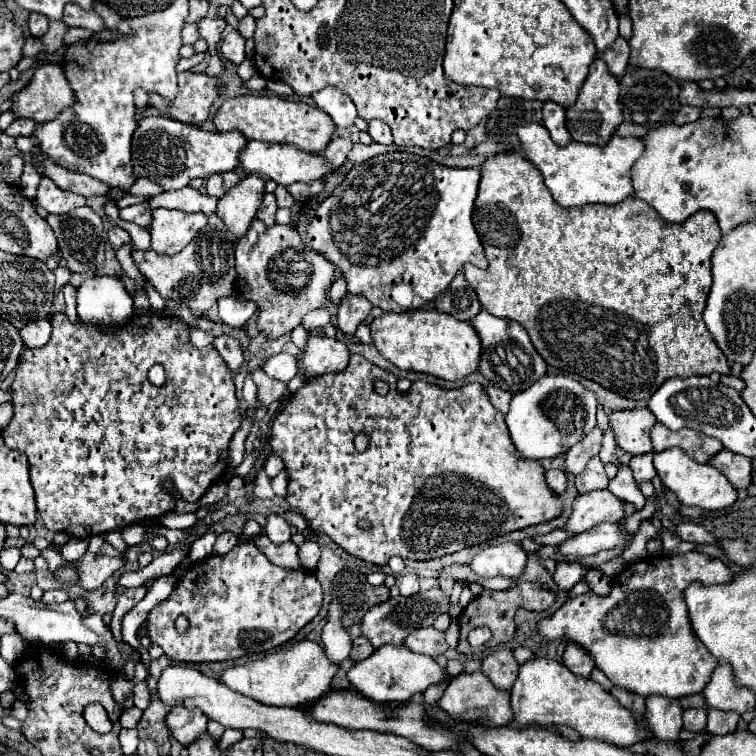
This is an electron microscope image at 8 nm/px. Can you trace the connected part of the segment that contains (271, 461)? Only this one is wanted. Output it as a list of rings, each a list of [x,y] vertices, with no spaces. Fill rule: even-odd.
[[[268,455],[266,463],[264,463],[264,471],[266,471],[266,475],[268,475],[268,477],[276,477],[282,469],[284,469],[282,459],[280,459],[278,455]]]

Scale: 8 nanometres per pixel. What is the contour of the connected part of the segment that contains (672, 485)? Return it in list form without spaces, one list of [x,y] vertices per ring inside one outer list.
[[[668,449],[654,453],[654,467],[662,483],[676,493],[682,505],[700,507],[700,509],[724,509],[736,501],[736,489],[728,483],[728,479],[720,471],[712,469],[712,465],[708,463],[702,465],[692,461],[682,449]]]

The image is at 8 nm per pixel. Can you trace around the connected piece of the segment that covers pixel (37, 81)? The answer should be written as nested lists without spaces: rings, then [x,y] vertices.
[[[48,63],[36,69],[32,83],[24,91],[14,95],[12,109],[18,117],[32,117],[38,123],[46,123],[74,103],[76,97],[64,75],[64,67]]]

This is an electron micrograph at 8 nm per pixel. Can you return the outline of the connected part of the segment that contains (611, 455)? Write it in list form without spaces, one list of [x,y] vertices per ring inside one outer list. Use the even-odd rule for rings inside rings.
[[[608,427],[604,431],[604,439],[602,439],[602,447],[600,447],[598,455],[600,455],[600,459],[604,463],[616,463],[616,465],[620,465],[620,461],[616,457],[616,439],[614,439],[614,429],[612,427]]]

